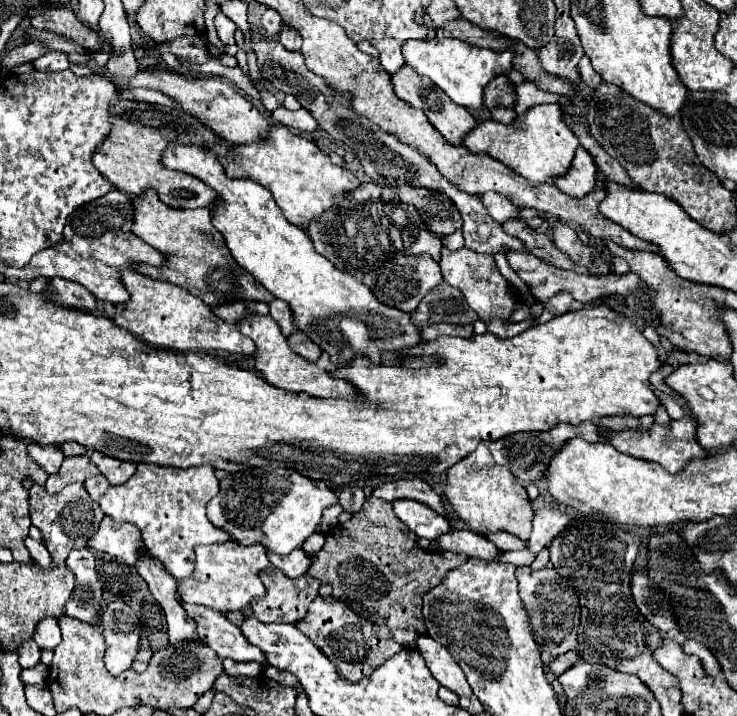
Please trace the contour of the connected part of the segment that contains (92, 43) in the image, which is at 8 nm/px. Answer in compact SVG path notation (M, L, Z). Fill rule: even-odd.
M59 6L59 8L53 8L49 12L43 12L43 14L35 16L31 20L31 24L37 30L47 30L47 32L53 32L53 34L63 34L65 38L71 38L73 42L79 42L79 46L83 46L83 48L87 48L91 52L101 50L101 42L99 42L97 32L91 26L83 24L73 14L73 10L69 10L65 6Z

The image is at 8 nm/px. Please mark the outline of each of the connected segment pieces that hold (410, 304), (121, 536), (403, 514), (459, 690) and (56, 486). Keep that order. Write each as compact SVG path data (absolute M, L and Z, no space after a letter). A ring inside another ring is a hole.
M421 254L421 256L399 256L395 260L385 262L379 268L371 270L363 278L363 282L373 290L373 294L383 304L399 308L403 312L413 312L419 306L419 302L425 298L425 294L429 290L433 290L439 282L443 282L443 274L439 270L439 264L427 254Z
M103 518L99 530L87 542L93 550L111 554L119 562L125 562L129 566L135 566L141 554L145 552L139 528L133 524L115 524L111 518ZM115 546L119 546L119 554L115 552Z
M395 500L393 502L395 514L401 518L401 522L413 530L419 538L437 540L439 536L451 532L451 524L445 516L437 514L429 506L415 502L415 500Z
M421 636L417 640L417 648L441 686L449 688L457 696L471 694L471 686L467 686L463 670L459 670L459 664L451 658L451 654L447 654L445 646L439 646L439 642L429 636Z
M87 454L83 456L73 456L73 458L65 458L59 472L49 476L45 482L45 488L49 494L57 494L61 492L67 484L73 482L85 482L85 478L99 474L99 468L89 460Z

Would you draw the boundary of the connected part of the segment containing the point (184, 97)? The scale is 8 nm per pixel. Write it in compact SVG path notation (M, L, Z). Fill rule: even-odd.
M141 70L137 78L133 78L127 86L129 88L143 86L143 88L155 88L165 92L167 96L175 98L185 112L197 116L205 126L209 126L213 132L223 136L227 142L235 142L235 144L257 142L267 138L271 128L269 116L261 112L257 106L253 106L245 96L241 96L229 82L223 82L223 80L213 80L213 78L191 80L173 70Z

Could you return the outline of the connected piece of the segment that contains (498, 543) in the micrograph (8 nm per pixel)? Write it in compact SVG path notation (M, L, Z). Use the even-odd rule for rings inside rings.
M506 531L490 533L486 536L496 548L501 552L522 550L527 547L527 543Z

